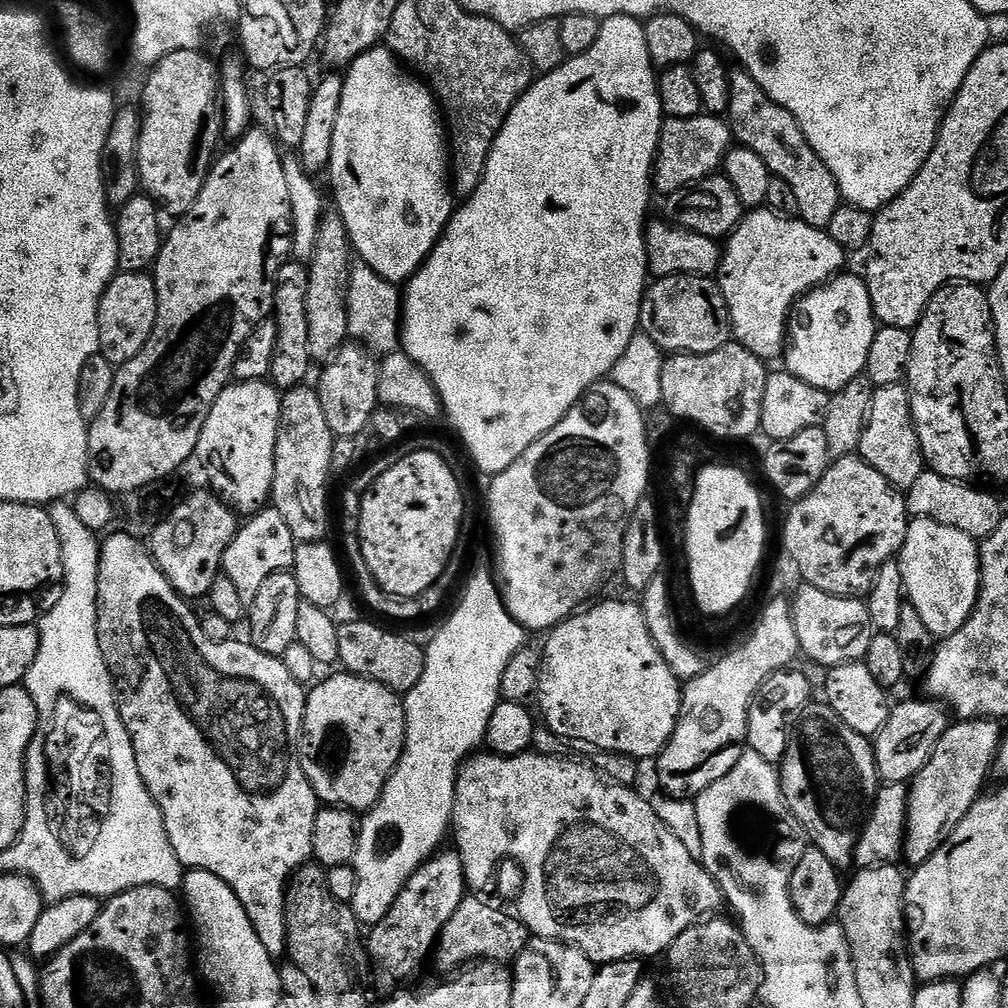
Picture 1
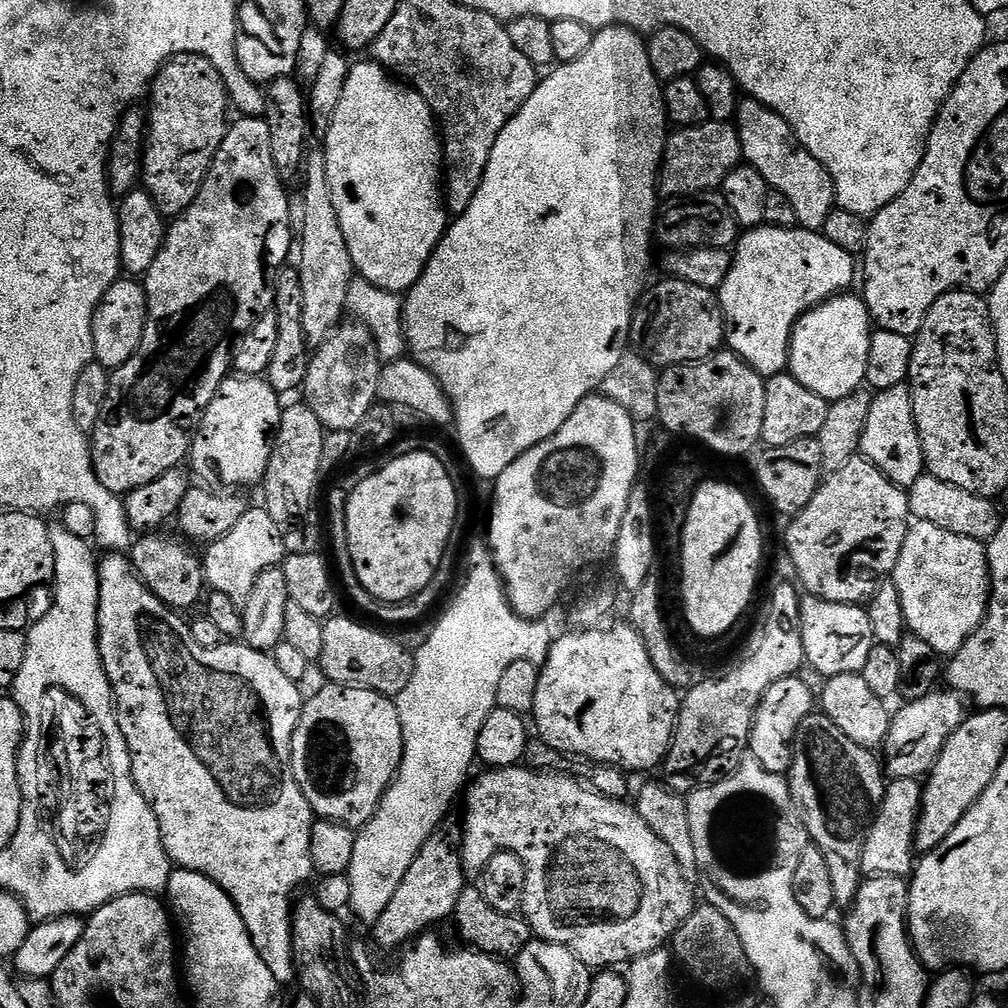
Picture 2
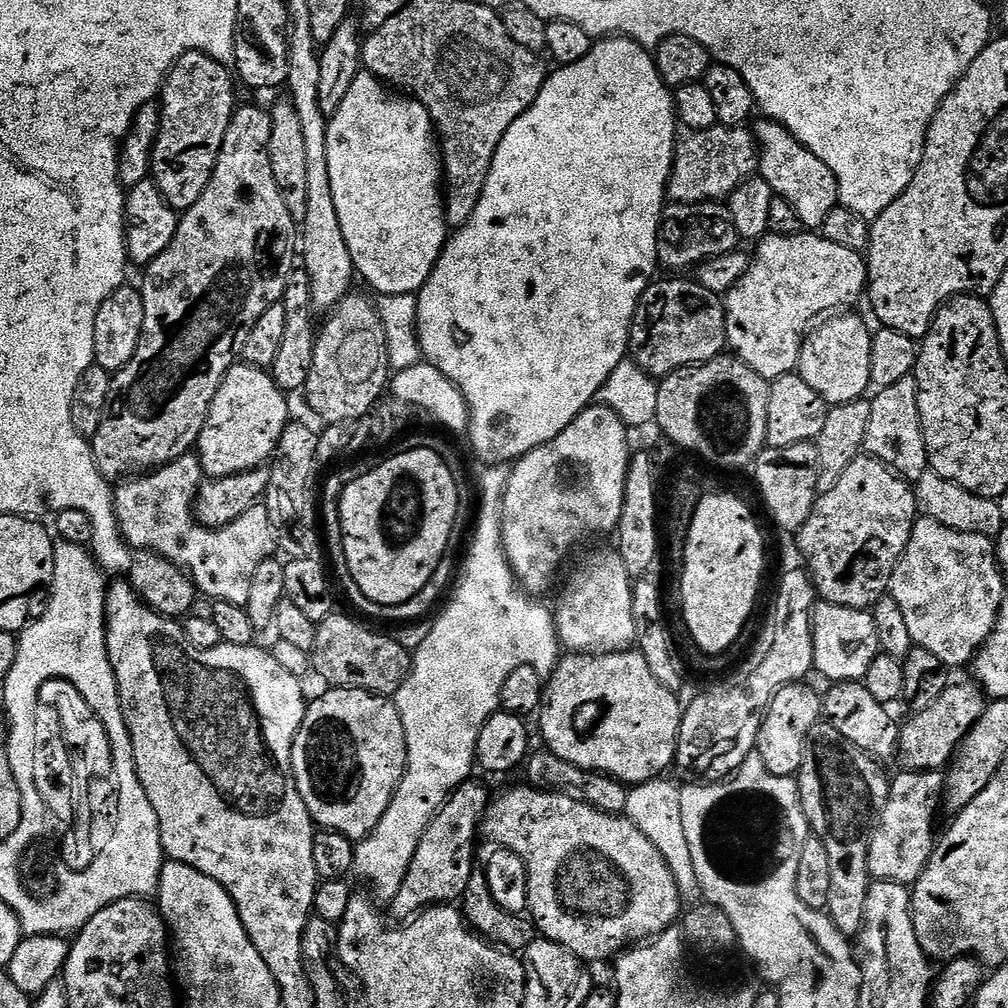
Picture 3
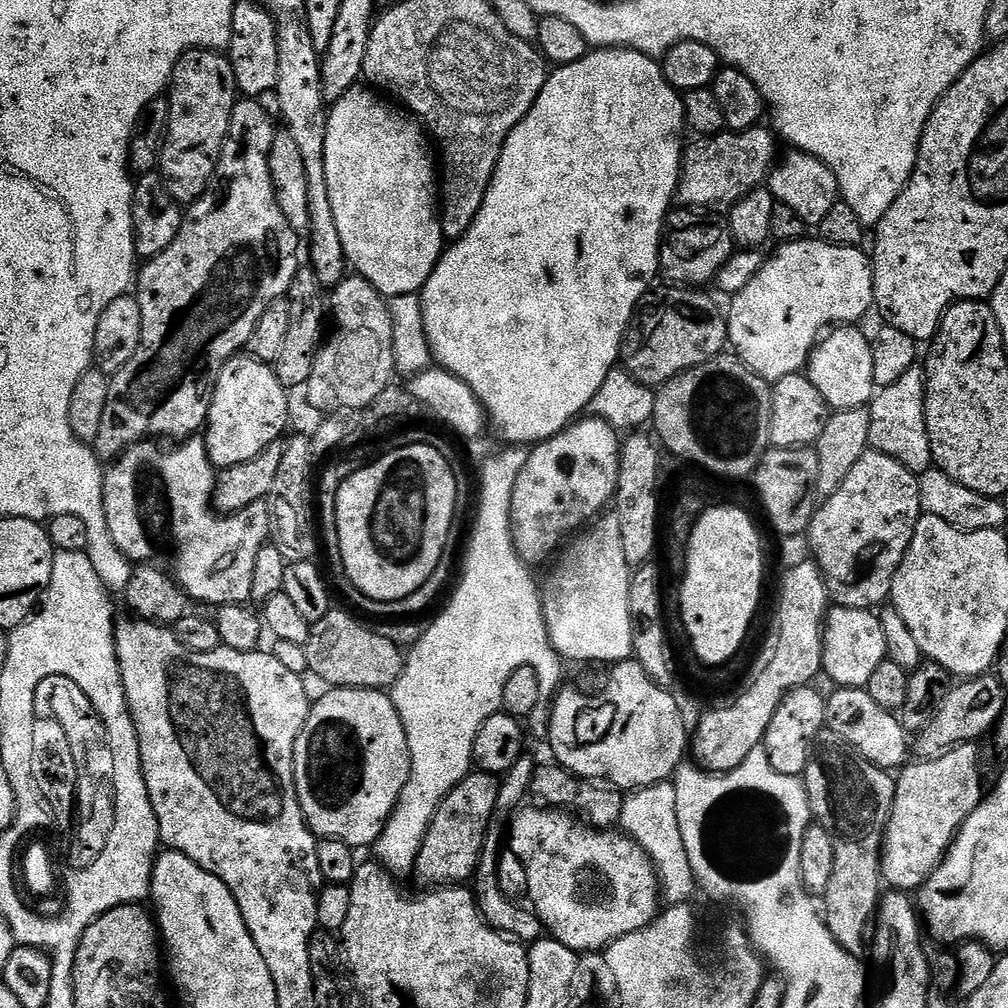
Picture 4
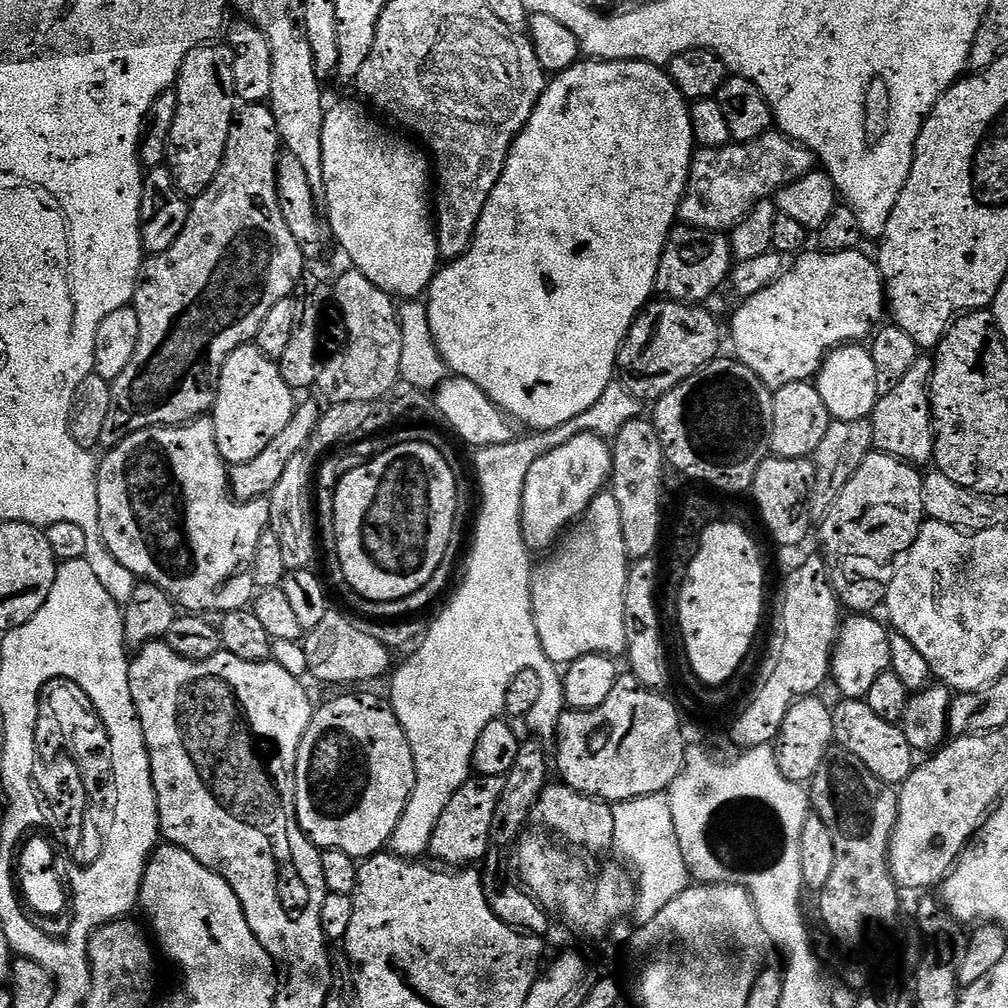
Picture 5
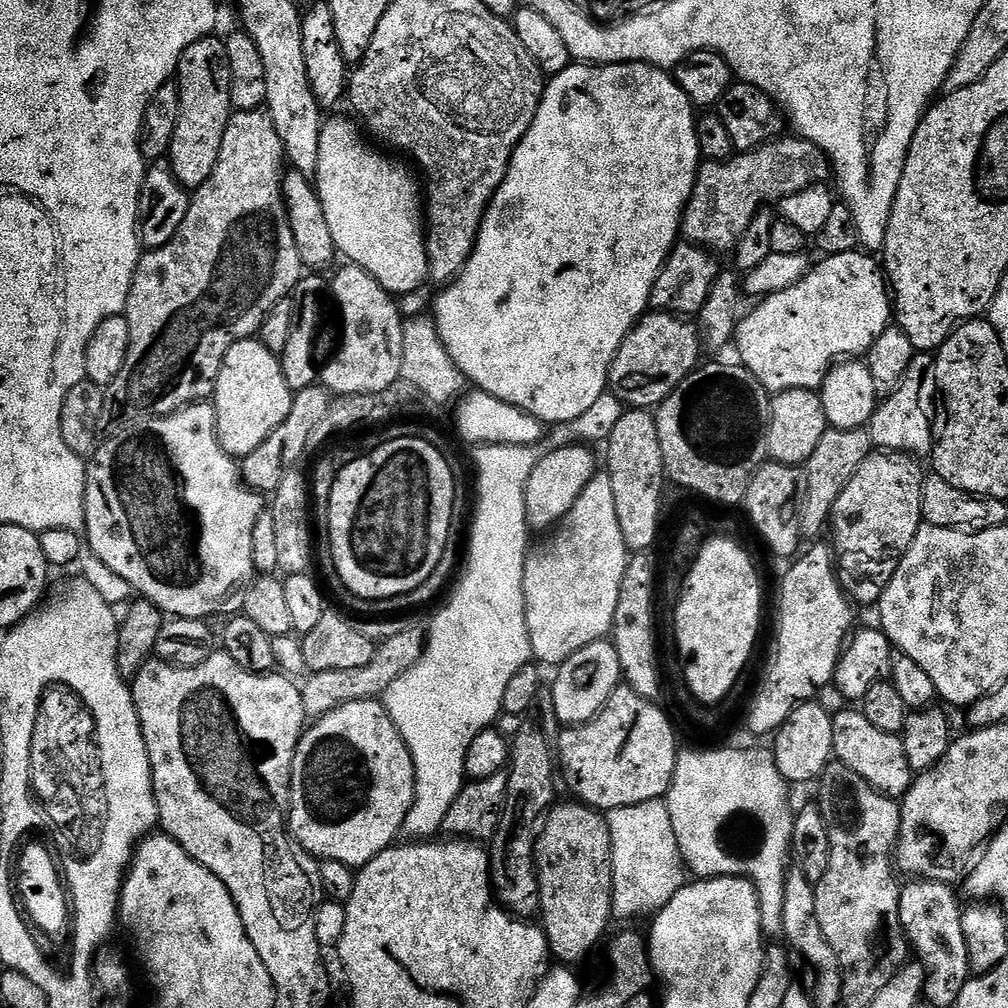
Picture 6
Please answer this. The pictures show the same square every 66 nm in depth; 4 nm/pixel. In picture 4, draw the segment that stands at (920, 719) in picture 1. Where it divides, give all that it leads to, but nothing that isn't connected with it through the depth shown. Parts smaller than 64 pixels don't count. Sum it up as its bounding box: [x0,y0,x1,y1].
[914,674,1006,760]

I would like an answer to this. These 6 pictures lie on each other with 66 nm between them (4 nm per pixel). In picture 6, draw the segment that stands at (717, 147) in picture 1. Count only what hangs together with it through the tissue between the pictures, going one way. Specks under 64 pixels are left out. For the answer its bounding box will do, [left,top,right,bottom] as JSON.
[682,138,830,254]

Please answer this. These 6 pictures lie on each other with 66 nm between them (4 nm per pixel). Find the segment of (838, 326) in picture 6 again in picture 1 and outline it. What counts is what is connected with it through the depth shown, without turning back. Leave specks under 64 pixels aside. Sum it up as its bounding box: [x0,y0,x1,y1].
[718,206,845,362]

